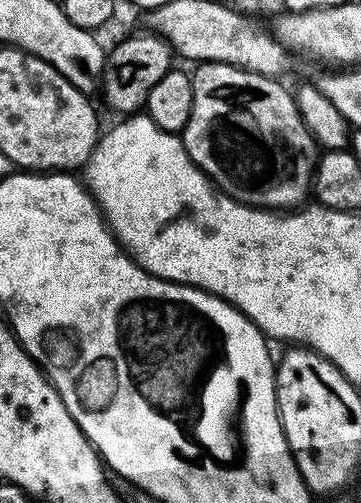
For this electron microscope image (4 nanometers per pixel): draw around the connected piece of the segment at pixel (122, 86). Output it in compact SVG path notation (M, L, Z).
M148 31L145 32L145 37L134 37L128 35L115 46L116 50L107 54L104 62L104 71L98 78L99 92L104 92L104 101L113 109L114 112L120 113L116 115L132 115L137 111L145 108L145 101L150 95L151 88L154 87L160 79L162 79L169 70L173 68L172 57L174 58L173 50L170 48L167 41L163 37Z

